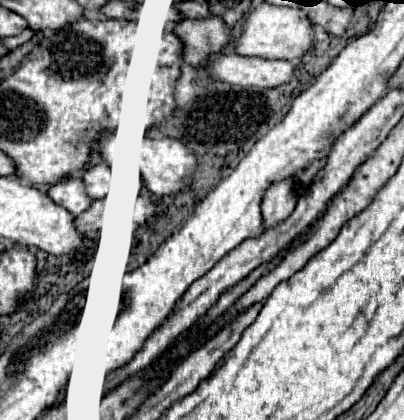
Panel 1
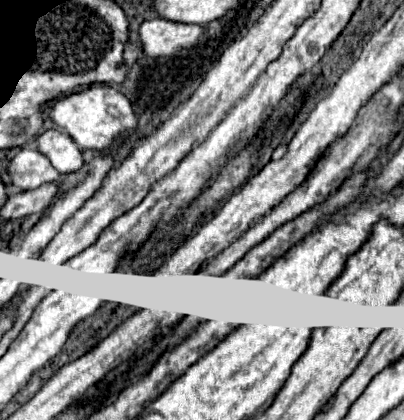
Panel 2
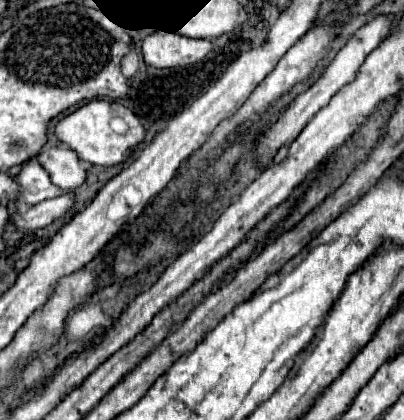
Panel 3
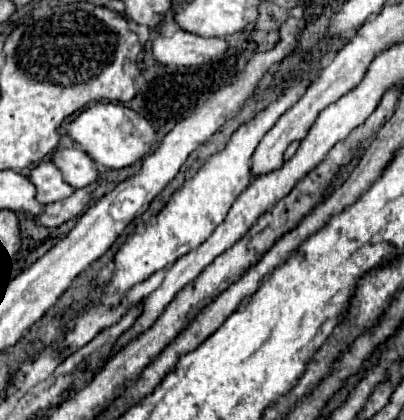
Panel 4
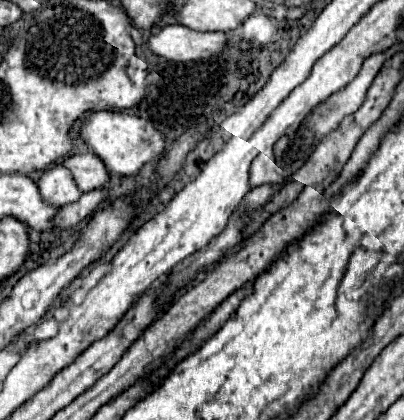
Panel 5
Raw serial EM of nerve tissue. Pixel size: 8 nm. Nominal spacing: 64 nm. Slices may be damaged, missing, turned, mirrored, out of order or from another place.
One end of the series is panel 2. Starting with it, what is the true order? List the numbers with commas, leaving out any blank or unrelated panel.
2, 3, 4, 5, 1

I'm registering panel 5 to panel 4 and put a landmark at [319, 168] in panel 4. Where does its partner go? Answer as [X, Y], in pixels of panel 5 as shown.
[307, 165]

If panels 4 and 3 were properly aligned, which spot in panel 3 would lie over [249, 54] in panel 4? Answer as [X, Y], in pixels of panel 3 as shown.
[245, 55]

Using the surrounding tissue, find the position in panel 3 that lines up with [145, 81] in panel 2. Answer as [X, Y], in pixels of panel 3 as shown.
[143, 91]

